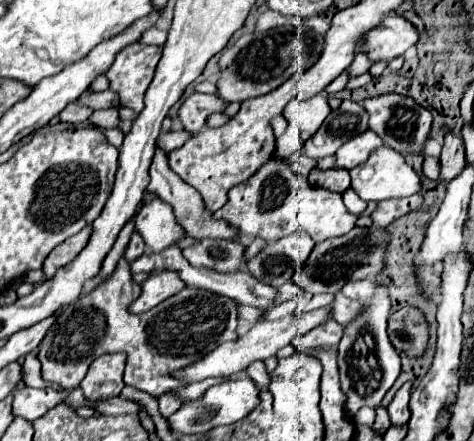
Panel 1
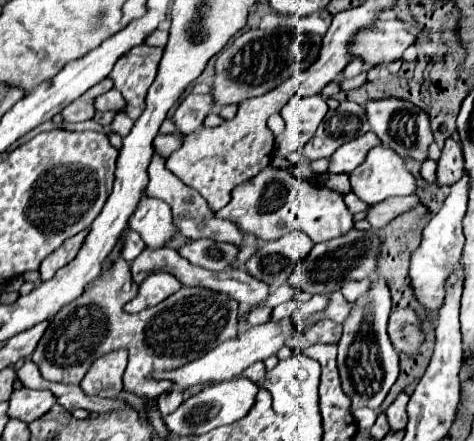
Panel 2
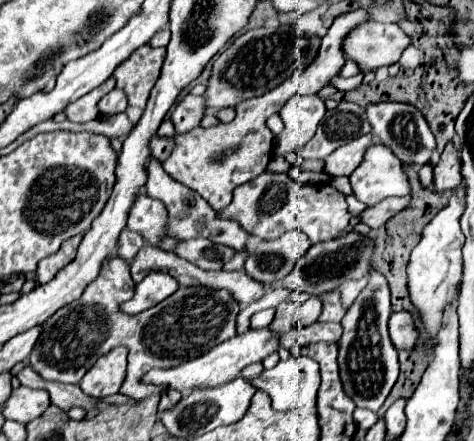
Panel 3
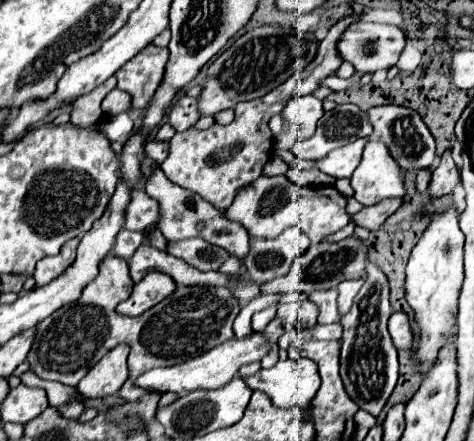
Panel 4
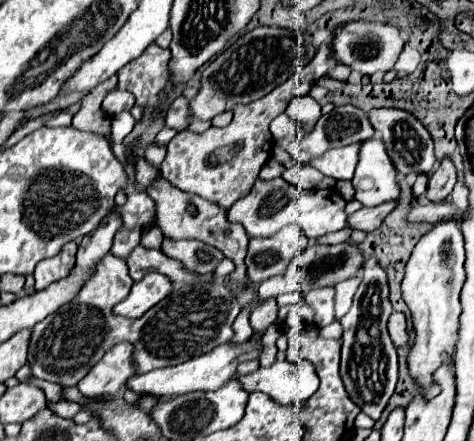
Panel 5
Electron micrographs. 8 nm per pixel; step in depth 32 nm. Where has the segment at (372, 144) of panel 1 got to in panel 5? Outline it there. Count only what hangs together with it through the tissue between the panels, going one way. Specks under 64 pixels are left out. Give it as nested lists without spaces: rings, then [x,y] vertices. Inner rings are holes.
[[[360,142],[348,144],[344,148],[328,150],[324,156],[310,160],[308,164],[320,170],[322,174],[336,178],[336,180],[352,180],[354,168],[358,164],[358,152],[360,152]]]

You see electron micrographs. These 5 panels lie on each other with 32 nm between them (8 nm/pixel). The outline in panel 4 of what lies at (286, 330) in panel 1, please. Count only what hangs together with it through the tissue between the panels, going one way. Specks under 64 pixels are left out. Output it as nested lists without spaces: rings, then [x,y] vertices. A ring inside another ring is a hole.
[[[252,332],[244,338],[232,338],[232,340],[212,348],[210,352],[206,352],[198,358],[186,360],[184,364],[170,366],[170,368],[152,368],[150,372],[142,374],[136,380],[136,386],[152,388],[152,390],[158,390],[158,392],[178,392],[178,394],[192,392],[192,390],[198,390],[198,388],[214,390],[214,388],[228,384],[234,376],[238,376],[238,370],[242,366],[246,366],[250,362],[260,362],[268,352],[270,352],[270,342],[266,338],[266,332]]]

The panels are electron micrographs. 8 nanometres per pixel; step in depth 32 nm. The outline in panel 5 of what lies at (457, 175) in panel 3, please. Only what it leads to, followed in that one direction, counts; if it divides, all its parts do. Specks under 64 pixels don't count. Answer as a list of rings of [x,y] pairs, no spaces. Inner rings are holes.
[[[444,158],[438,166],[438,170],[430,176],[428,182],[428,190],[426,190],[426,198],[432,202],[440,202],[446,196],[450,196],[454,184],[456,184],[458,176],[456,176],[456,168],[454,162],[450,158]]]

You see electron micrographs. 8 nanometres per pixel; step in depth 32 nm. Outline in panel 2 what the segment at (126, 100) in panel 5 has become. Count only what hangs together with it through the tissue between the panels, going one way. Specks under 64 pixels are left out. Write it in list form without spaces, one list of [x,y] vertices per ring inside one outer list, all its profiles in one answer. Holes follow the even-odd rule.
[[[110,90],[110,92],[100,94],[94,100],[94,108],[96,110],[114,110],[114,112],[120,112],[124,108],[124,98],[122,98],[122,94],[118,90]]]

